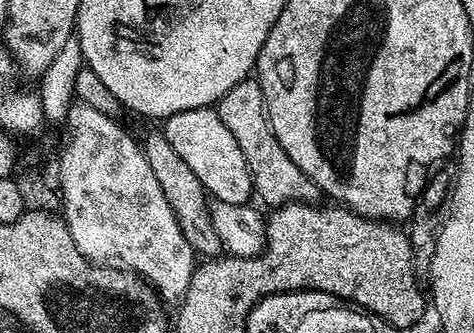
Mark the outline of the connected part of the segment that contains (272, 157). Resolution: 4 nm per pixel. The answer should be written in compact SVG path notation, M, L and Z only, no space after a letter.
M248 76L236 83L232 91L228 91L216 102L216 108L224 127L232 131L240 151L244 151L257 200L262 200L269 207L287 205L293 201L318 203L323 200L322 190L316 187L316 183L312 183L312 179L308 179L308 175L304 175L304 171L300 171L300 167L296 167L296 163L292 163L292 159L288 159L288 151L280 147L280 139L276 139L266 114L264 91L258 80Z

